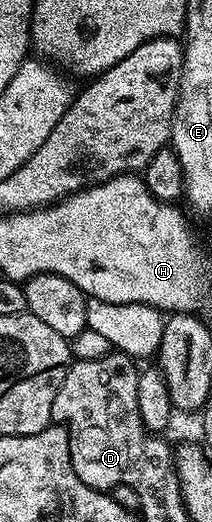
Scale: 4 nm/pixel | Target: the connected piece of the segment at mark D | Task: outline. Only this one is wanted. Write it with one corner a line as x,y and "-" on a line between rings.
112,350
106,356
101,358
93,358
92,360
75,360
71,367
67,370
67,377
61,386
61,390
57,394
57,398
53,402
52,421
63,427
67,431
70,444
70,460
73,462
74,473
81,478
81,482
85,482
91,488
99,491
110,492
118,485
127,485
135,488
138,496
142,496
143,492
151,492
151,496
159,496
159,504
180,504
183,501
183,491
179,486
179,475
176,472
174,449
172,445
168,445
162,435
150,433
144,426
143,419
140,414
140,407
137,401
137,382
139,381
140,369
135,368
136,361
128,355
124,355
118,350

